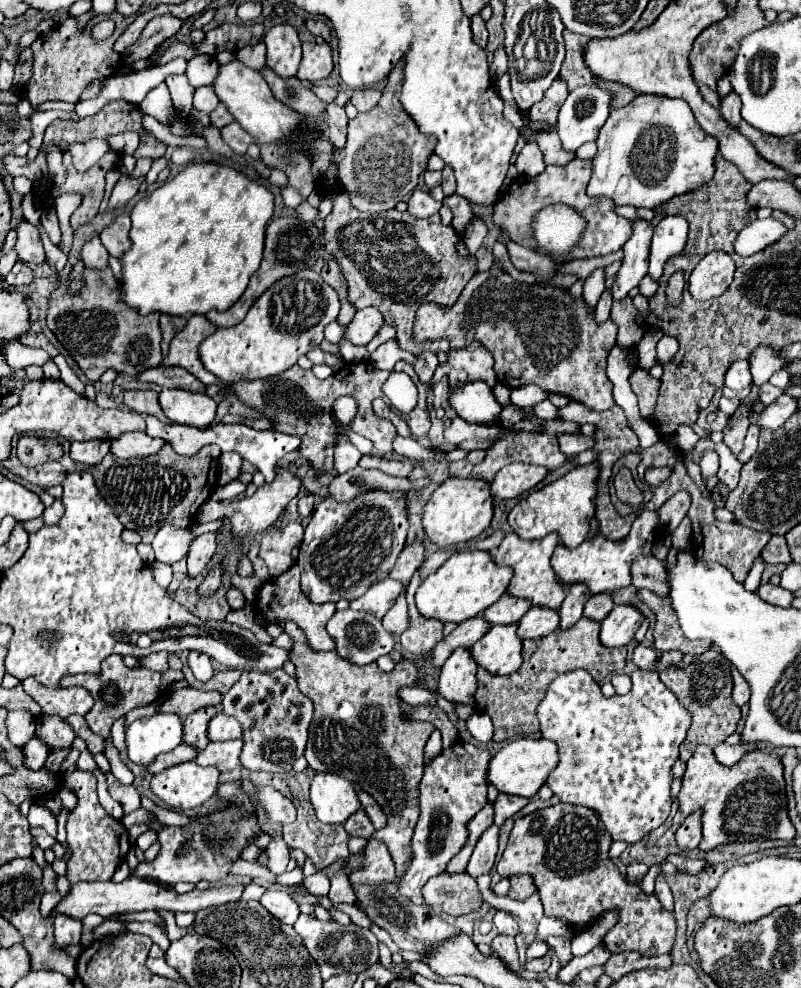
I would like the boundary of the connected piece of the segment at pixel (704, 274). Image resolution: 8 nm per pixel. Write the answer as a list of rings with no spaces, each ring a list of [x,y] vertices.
[[[711,252],[705,256],[697,268],[693,270],[689,284],[691,284],[691,294],[697,300],[711,300],[721,296],[725,288],[729,288],[733,280],[733,260],[727,252]]]

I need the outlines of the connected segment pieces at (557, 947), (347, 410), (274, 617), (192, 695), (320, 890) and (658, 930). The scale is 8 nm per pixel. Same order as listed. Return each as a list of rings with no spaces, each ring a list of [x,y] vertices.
[[[553,938],[553,942],[551,942],[551,948],[553,948],[553,952],[555,952],[555,956],[561,960],[561,964],[565,966],[573,956],[571,956],[571,942],[569,940],[565,940],[565,938]]]
[[[352,396],[340,397],[333,404],[334,414],[344,426],[351,423],[357,413],[357,409],[357,402]]]
[[[297,564],[291,566],[287,572],[275,576],[275,578],[269,578],[261,586],[259,598],[255,600],[255,608],[265,616],[267,624],[289,622],[289,620],[295,622],[303,630],[307,646],[311,650],[317,650],[317,652],[329,652],[329,650],[333,650],[333,638],[327,634],[325,624],[335,614],[335,604],[313,604],[313,602],[305,600],[305,594],[299,588],[299,566]]]
[[[183,688],[175,690],[169,700],[165,700],[159,708],[163,714],[177,714],[181,718],[197,712],[199,708],[205,706],[219,706],[221,704],[221,694],[219,692],[201,692],[195,688]]]
[[[320,872],[304,877],[301,884],[310,894],[316,896],[327,895],[330,890],[330,880]]]
[[[561,802],[515,820],[509,844],[497,864],[497,872],[503,878],[531,874],[545,916],[563,920],[573,934],[583,932],[603,914],[617,910],[617,924],[603,938],[603,946],[613,954],[625,950],[635,950],[643,956],[669,954],[677,930],[673,912],[665,910],[655,894],[641,892],[637,884],[631,884],[621,876],[619,868],[609,858],[611,842],[613,838],[601,828],[597,812]]]

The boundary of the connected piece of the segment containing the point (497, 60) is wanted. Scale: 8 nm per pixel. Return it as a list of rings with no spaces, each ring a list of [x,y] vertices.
[[[503,44],[495,50],[495,58],[493,58],[493,64],[491,64],[489,68],[491,68],[491,76],[493,76],[493,80],[501,78],[501,76],[507,72],[507,54],[505,54]]]

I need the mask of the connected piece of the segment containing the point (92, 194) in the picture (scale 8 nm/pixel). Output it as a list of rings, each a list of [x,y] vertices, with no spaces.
[[[107,152],[93,168],[87,170],[87,174],[79,174],[73,168],[71,158],[63,158],[63,162],[65,162],[69,174],[67,174],[67,180],[61,190],[83,194],[83,204],[71,216],[71,224],[73,224],[73,228],[77,228],[77,226],[89,222],[91,218],[95,218],[99,212],[99,204],[101,204],[103,192],[105,192],[105,172],[119,164],[119,156],[115,152]]]

